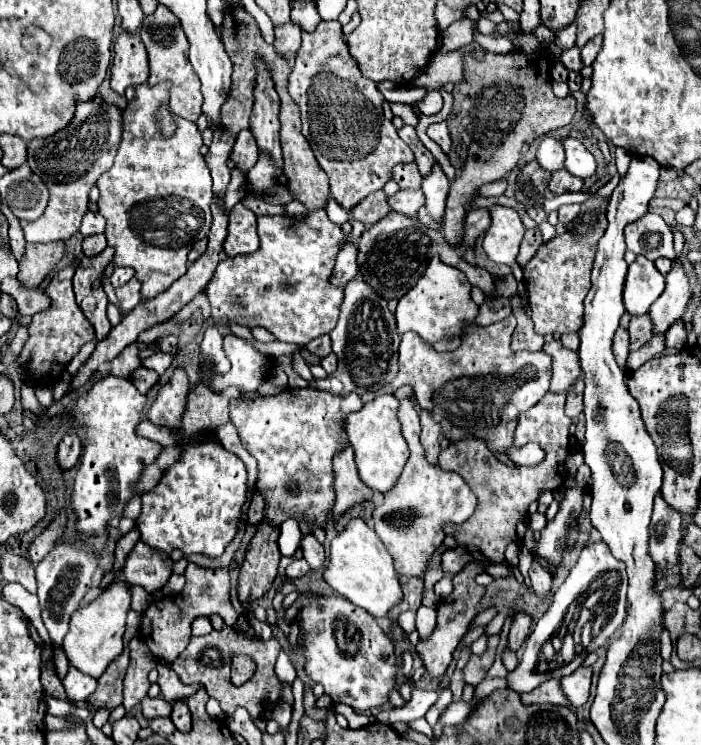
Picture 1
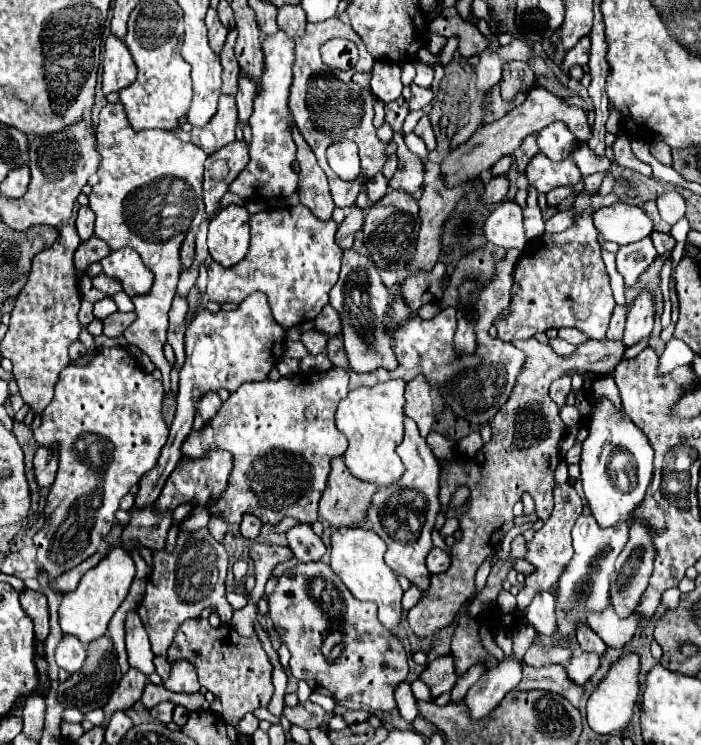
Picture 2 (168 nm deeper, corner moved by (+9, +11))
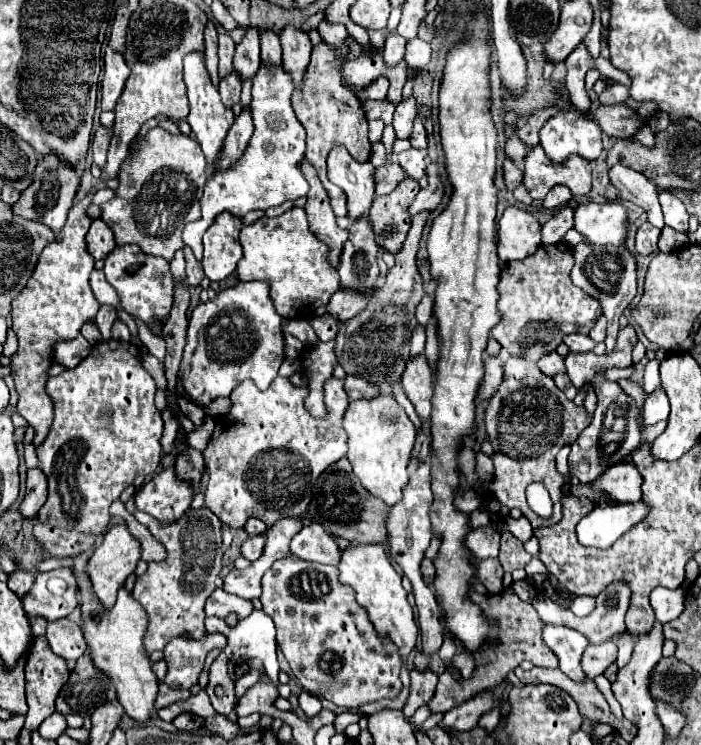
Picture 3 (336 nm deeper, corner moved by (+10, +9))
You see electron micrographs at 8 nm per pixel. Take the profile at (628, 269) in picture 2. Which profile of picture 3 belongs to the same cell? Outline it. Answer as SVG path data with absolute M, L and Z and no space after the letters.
M644 222L636 232L636 254L648 256L648 254L658 252L658 246L656 246L658 236L660 236L660 230L654 228L652 224Z

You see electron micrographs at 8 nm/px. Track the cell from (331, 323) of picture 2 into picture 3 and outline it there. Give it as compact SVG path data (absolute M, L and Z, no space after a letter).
M338 290L338 292L330 298L326 310L328 310L332 316L336 316L340 324L344 324L344 322L348 322L350 318L354 318L358 312L362 312L362 310L366 308L366 304L368 304L368 296L366 296L366 294L348 292L348 290Z

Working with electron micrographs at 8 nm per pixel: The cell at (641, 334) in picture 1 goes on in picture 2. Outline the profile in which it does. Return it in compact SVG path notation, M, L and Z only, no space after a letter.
M617 306L613 310L611 322L609 322L609 328L607 328L607 334L605 334L607 340L621 340L625 318L627 318L627 306Z

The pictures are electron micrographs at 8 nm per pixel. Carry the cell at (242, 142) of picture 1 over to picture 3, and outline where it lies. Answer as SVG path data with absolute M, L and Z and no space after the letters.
M248 28L244 40L236 46L234 54L234 70L242 80L252 80L254 74L258 74L260 66L260 40L258 30Z

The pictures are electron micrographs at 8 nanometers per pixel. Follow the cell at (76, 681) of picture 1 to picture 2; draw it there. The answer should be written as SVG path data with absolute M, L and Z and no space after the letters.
M63 634L61 642L55 648L55 662L59 668L65 668L69 674L79 672L85 662L85 646L79 642L77 636Z

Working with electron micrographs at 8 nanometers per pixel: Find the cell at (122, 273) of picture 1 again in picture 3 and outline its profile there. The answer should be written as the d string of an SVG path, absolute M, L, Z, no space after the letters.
M134 244L118 246L106 256L104 274L106 274L106 280L116 288L116 292L120 296L120 302L122 302L122 308L128 314L144 320L148 326L152 326L156 316L164 320L168 316L168 312L172 310L174 280L172 280L172 274L170 274L170 266L164 258L144 254Z

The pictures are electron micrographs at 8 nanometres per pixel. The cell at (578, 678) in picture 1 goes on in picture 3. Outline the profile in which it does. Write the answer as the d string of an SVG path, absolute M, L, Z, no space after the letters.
M602 642L598 646L590 644L582 654L582 670L588 678L604 674L612 662L616 662L616 646L612 642Z

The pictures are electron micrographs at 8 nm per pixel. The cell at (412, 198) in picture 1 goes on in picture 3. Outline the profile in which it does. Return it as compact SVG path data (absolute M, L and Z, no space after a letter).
M410 148L402 154L398 154L398 164L402 166L402 170L406 172L408 178L420 180L422 176L426 176L426 168L430 166L430 158L428 158L426 150Z

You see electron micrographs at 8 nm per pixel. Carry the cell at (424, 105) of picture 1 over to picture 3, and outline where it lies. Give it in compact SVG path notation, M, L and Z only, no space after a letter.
M414 96L402 100L402 102L396 106L394 124L392 124L392 126L394 126L398 138L410 138L410 134L412 134L412 124L414 124L414 120L416 120L416 114L418 114L418 106L416 106L416 98L414 98Z

